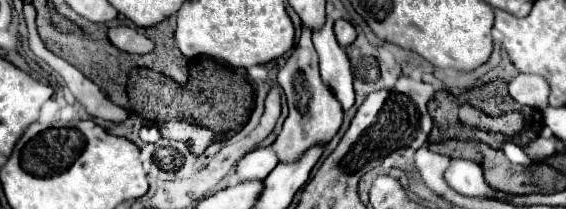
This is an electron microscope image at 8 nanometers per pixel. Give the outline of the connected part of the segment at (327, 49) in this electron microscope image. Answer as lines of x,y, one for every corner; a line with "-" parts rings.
327,17
327,23
321,29
313,31
313,45
319,53
323,83
333,91
345,111
351,109
355,103
353,73
345,49
335,39
333,19

